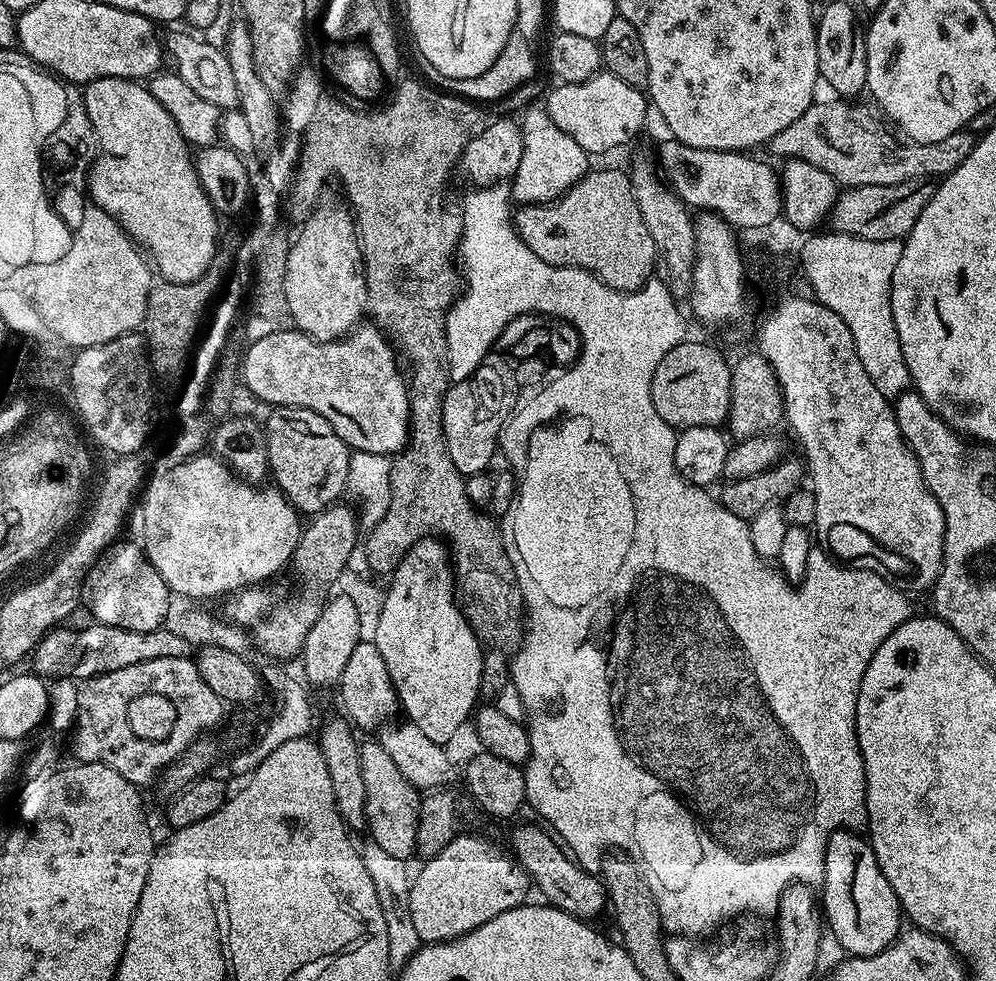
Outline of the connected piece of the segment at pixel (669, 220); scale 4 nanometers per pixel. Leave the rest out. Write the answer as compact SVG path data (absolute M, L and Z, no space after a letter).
M648 156L634 157L632 168L630 167L630 179L632 197L636 200L638 214L642 214L642 222L646 222L646 230L650 230L650 238L654 238L655 275L672 291L673 296L683 298L684 295L689 295L692 287L692 267L696 261L693 213L662 179L657 161L653 157L652 160Z

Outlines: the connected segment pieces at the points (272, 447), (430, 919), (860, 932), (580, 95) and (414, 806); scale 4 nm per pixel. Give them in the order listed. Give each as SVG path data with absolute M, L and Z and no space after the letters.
M273 407L268 421L263 421L264 442L268 445L268 467L275 487L284 493L285 498L297 512L311 518L335 505L345 493L347 468L350 466L350 449L338 434L334 434L334 426L322 418L322 414L314 414L305 408Z
M458 834L438 854L427 857L420 868L420 873L411 877L410 918L418 929L418 938L424 944L444 944L447 940L458 940L468 932L478 930L490 918L506 914L529 899L530 881L524 869L516 863L507 851L495 848L488 840L480 836Z
M841 830L835 832L831 838L828 839L828 845L826 846L826 858L824 859L824 882L822 885L822 891L824 891L824 896L822 892L822 916L826 921L826 928L832 931L832 936L845 948L847 955L849 957L854 956L873 956L878 954L882 950L890 948L893 942L896 940L897 936L900 935L902 931L902 925L900 925L900 920L902 921L902 909L898 898L894 894L894 890L890 886L890 882L886 882L886 874L882 874L882 870L878 866L878 858L874 854L871 843L863 835L857 834L852 830Z
M601 70L588 81L577 84L557 83L548 96L546 107L558 130L566 130L582 150L590 154L612 152L628 144L644 128L644 119L650 116L650 104L641 89L622 82L614 74Z
M378 742L359 745L362 758L362 782L366 782L366 829L371 843L382 846L386 854L394 854L394 858L402 861L409 859L416 851L416 835L418 834L418 814L420 813L421 793L412 787L412 783L402 778L402 770L394 766L394 758L386 754L386 750Z

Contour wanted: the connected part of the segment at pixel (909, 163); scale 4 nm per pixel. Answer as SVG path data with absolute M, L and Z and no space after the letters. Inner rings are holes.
M831 98L825 104L813 102L786 130L774 134L770 149L781 161L801 160L826 170L837 185L845 189L860 186L894 186L907 180L943 178L950 175L974 150L977 142L971 131L955 132L942 142L913 144L903 139L895 140L878 121L864 112L859 112L854 103L840 98Z

